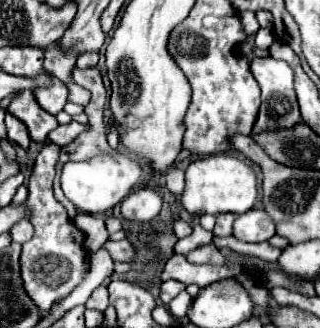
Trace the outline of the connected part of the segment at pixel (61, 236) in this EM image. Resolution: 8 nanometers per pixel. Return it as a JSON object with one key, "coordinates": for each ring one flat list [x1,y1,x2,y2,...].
{"coordinates":[[55,144,43,146,43,150,35,160,33,174,27,186,29,188,27,204,31,208,31,224,35,226,35,236,23,244,21,280,27,296,31,296,39,312,47,312,59,298,65,298,69,292,73,292,73,288,77,288,77,284,83,280,83,270,85,270,83,232,75,228,65,208,53,196,57,158,59,158,59,146]]}

